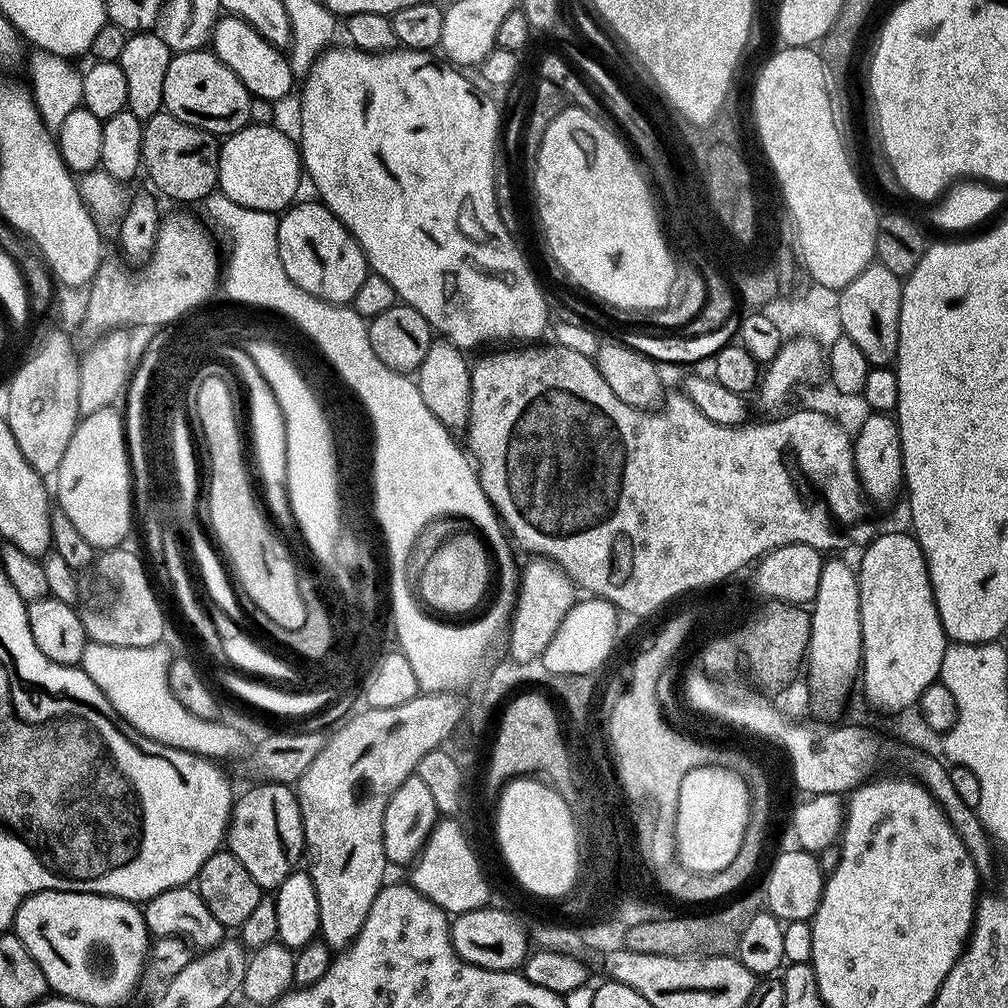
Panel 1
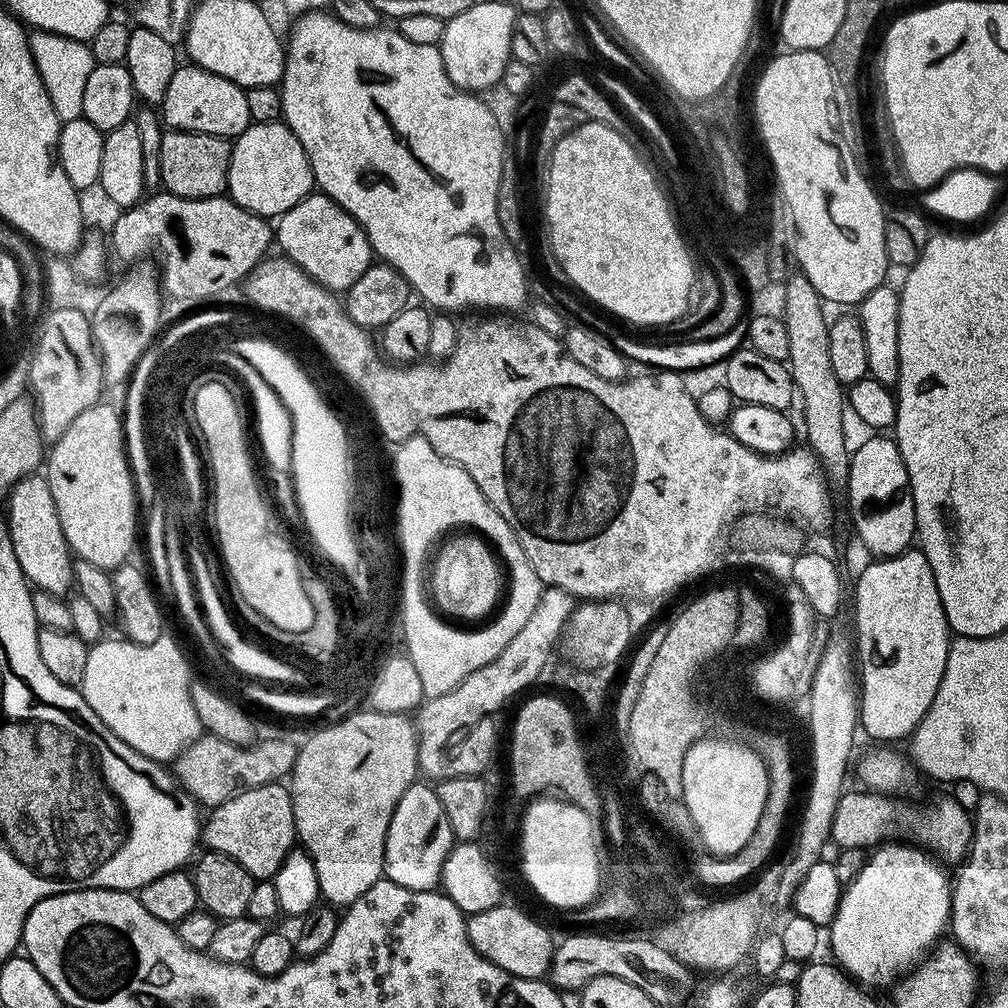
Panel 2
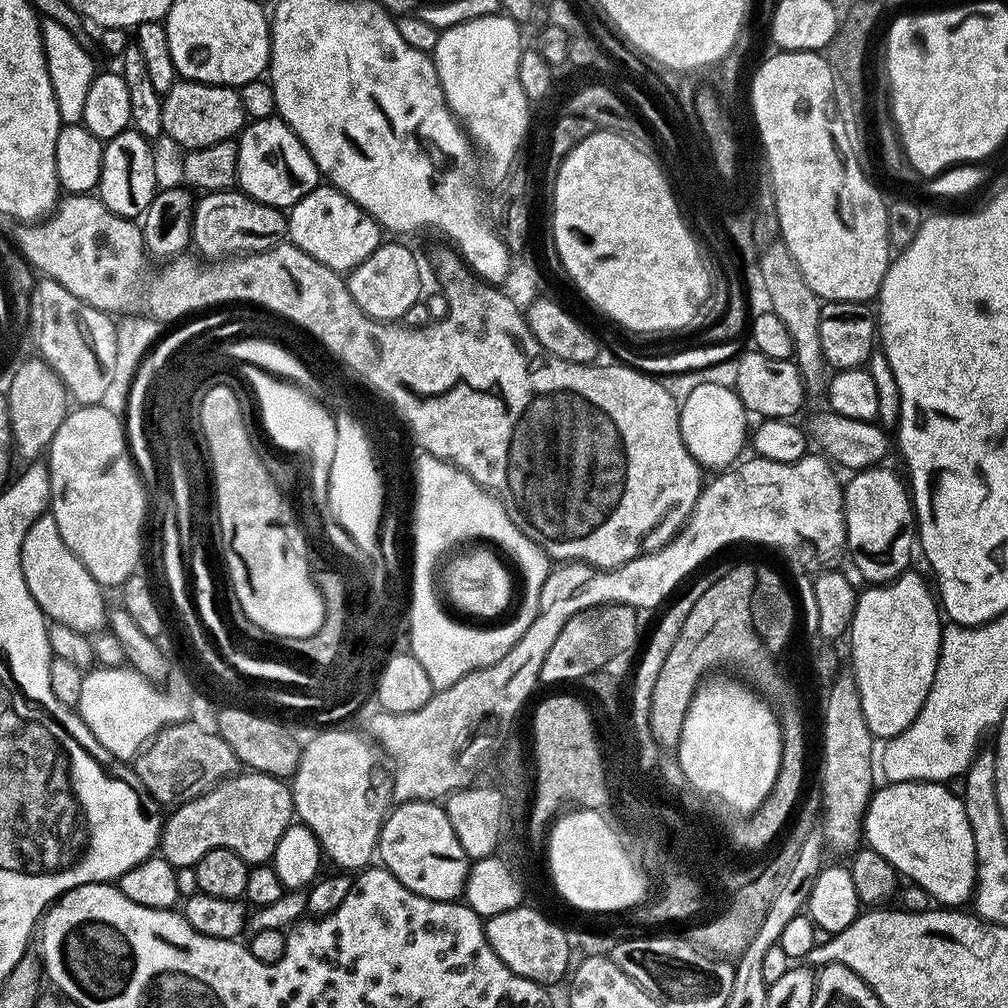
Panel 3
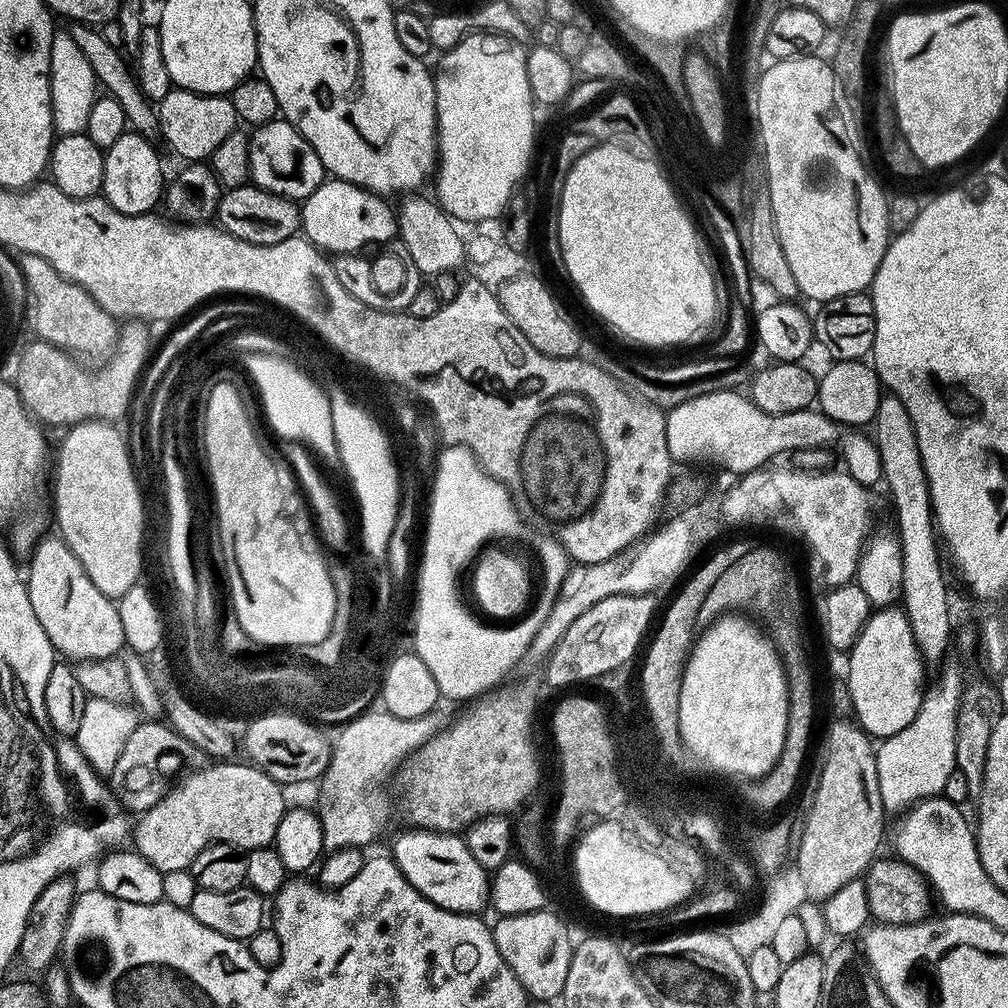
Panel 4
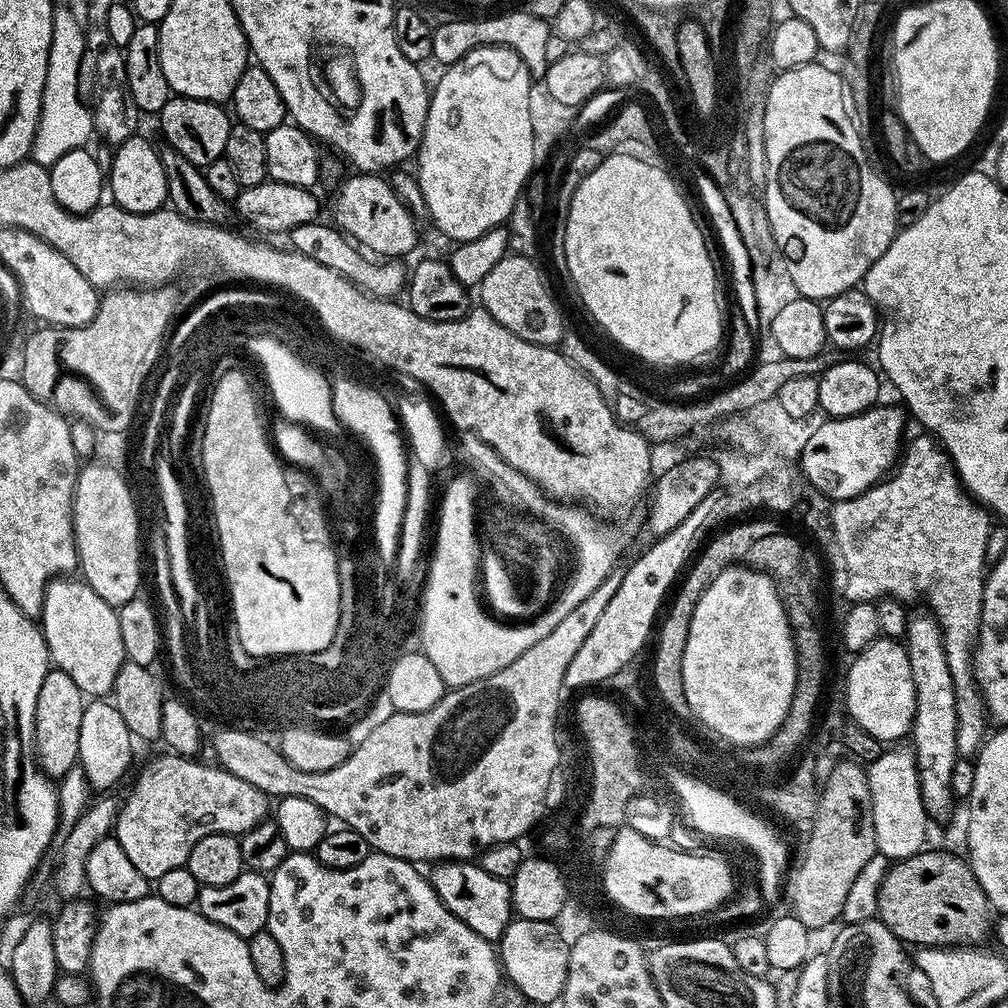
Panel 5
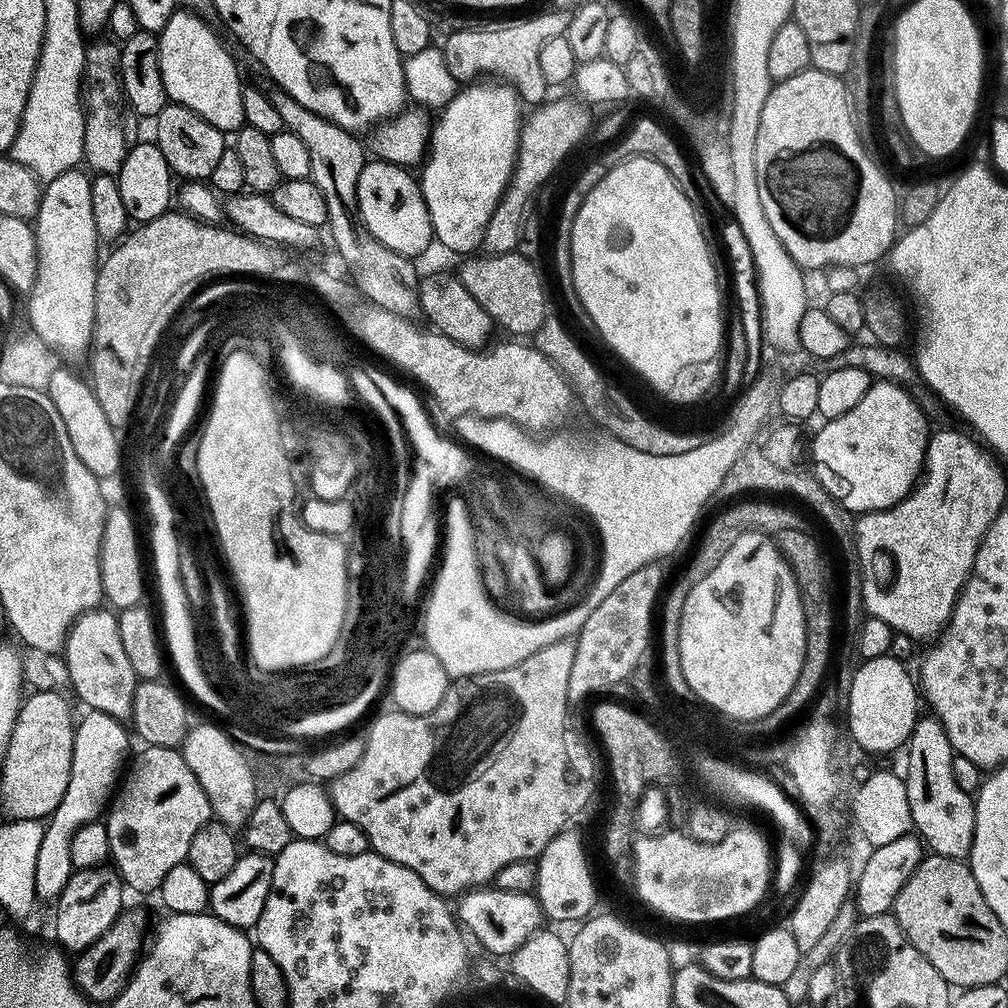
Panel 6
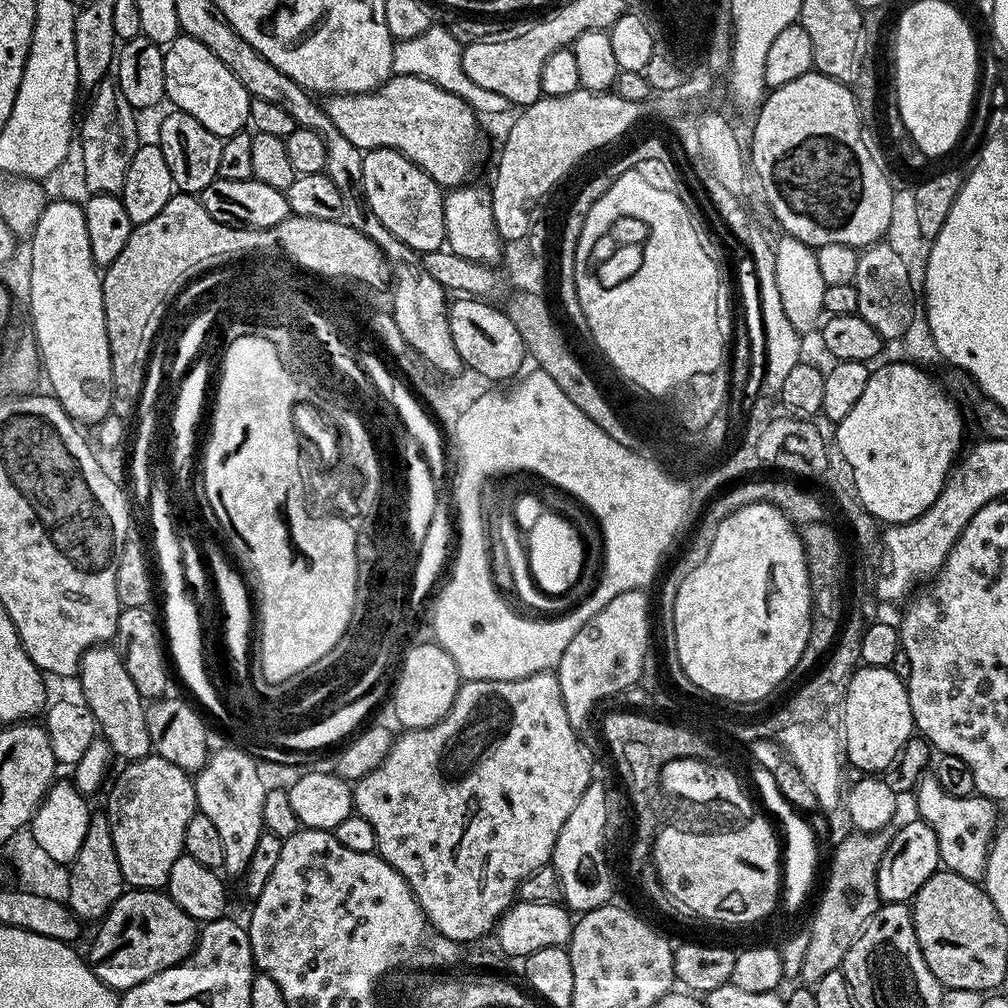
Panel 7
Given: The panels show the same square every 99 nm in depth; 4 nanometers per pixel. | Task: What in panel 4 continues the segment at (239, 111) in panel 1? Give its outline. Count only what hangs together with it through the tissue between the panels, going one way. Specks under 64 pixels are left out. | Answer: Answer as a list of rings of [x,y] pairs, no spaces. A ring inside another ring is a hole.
[[[173,87],[172,91],[166,94],[166,98],[158,101],[158,113],[160,119],[160,135],[163,142],[169,144],[184,162],[204,162],[212,157],[214,150],[230,138],[232,132],[237,131],[238,119],[231,99],[227,95],[207,96],[201,92],[191,92],[185,88]]]

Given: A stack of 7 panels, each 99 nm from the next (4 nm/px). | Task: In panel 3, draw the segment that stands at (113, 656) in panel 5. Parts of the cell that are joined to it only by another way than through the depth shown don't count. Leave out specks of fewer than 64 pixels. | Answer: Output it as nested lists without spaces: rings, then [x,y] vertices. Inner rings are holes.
[[[45,514],[34,522],[34,526],[27,531],[23,539],[22,574],[26,578],[26,586],[38,602],[49,621],[55,622],[61,628],[68,628],[71,632],[85,634],[99,633],[106,624],[105,594],[97,584],[86,566],[79,561],[74,553],[66,546],[60,536],[60,530],[51,514]]]

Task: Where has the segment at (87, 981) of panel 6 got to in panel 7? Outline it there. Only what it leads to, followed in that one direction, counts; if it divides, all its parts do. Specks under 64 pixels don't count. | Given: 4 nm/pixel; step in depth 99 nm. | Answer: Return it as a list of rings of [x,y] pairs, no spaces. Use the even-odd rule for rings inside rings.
[[[134,888],[125,890],[109,906],[103,919],[99,921],[100,929],[86,951],[86,959],[92,965],[92,972],[108,988],[123,994],[134,986],[154,978],[162,970],[170,970],[175,964],[182,964],[192,954],[198,935],[198,924],[190,914],[182,910],[177,902],[171,900],[167,892],[154,888]]]

